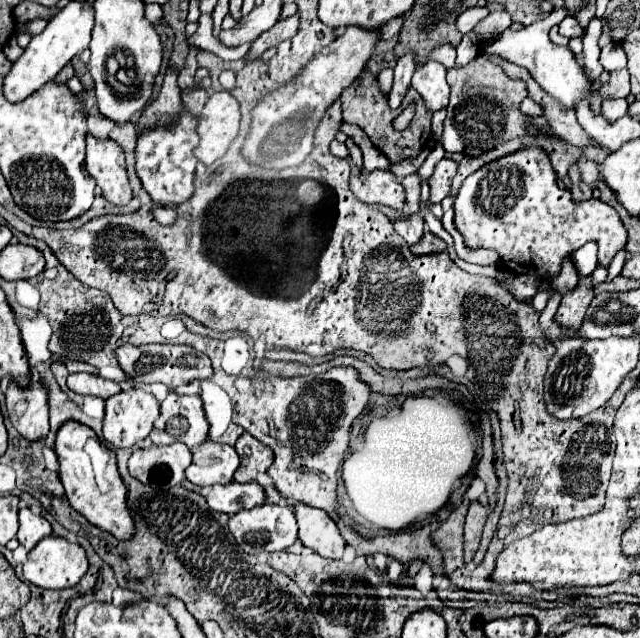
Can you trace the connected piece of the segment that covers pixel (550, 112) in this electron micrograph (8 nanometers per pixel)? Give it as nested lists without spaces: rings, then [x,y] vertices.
[[[489,57],[489,59],[505,65],[505,73],[509,77],[525,77],[525,81],[529,85],[529,97],[533,97],[537,103],[543,105],[545,119],[549,121],[549,127],[555,131],[557,137],[561,137],[561,139],[565,139],[565,141],[569,141],[571,145],[577,145],[577,147],[589,147],[589,145],[597,147],[597,143],[593,143],[591,137],[585,133],[585,129],[581,129],[581,125],[577,123],[575,111],[565,109],[555,97],[549,97],[549,93],[545,93],[533,81],[533,77],[529,75],[527,69],[521,69],[519,65],[509,65],[509,61],[501,61],[499,57]]]

